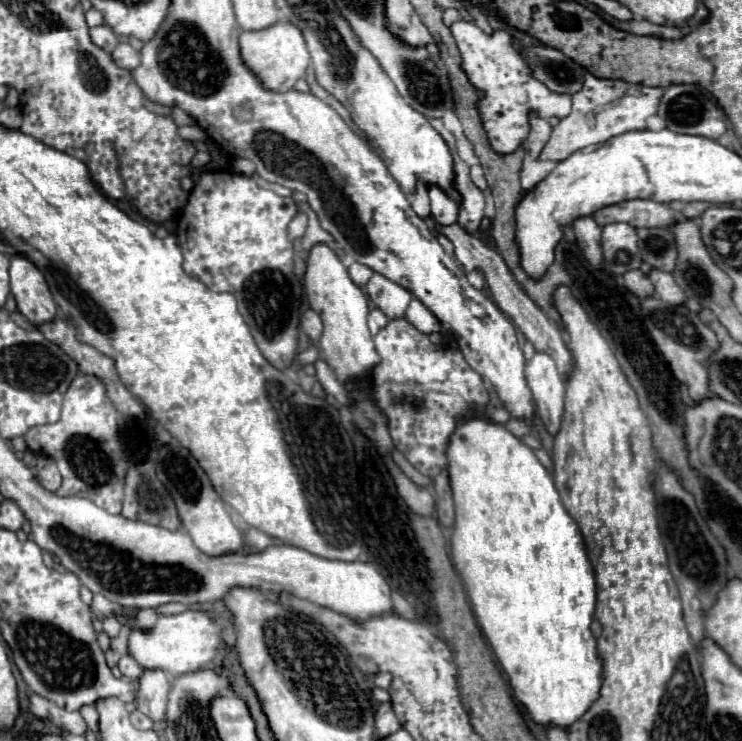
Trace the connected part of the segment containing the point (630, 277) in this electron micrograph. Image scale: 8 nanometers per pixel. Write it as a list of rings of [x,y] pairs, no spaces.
[[[628,270],[628,272],[622,276],[622,280],[624,280],[624,286],[626,286],[632,294],[636,294],[638,298],[646,298],[646,296],[650,296],[650,294],[654,292],[648,276],[642,274],[640,270]]]

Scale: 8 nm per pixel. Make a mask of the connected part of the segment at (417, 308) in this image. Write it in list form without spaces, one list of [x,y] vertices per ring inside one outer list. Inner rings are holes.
[[[414,298],[406,310],[406,320],[412,320],[412,324],[416,324],[416,328],[420,328],[420,332],[424,334],[432,334],[432,332],[442,332],[442,326],[438,322],[438,318],[418,300]]]

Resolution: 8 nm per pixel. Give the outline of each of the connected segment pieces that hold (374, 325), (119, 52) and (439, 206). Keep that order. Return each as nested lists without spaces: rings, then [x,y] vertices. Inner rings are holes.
[[[374,308],[368,316],[368,328],[372,334],[378,334],[380,328],[384,328],[388,324],[388,316],[380,310],[380,308]]]
[[[120,42],[120,44],[114,48],[112,58],[114,58],[114,62],[116,62],[120,68],[126,68],[126,70],[134,70],[134,68],[140,64],[140,52],[134,50],[128,42]]]
[[[430,186],[430,206],[432,206],[432,220],[440,226],[454,224],[458,220],[458,204],[450,200],[438,186]]]

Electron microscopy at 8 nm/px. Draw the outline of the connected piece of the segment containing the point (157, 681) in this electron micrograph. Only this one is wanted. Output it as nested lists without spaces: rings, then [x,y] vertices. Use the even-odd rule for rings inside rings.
[[[144,670],[140,676],[140,688],[136,694],[136,708],[150,720],[164,720],[168,706],[170,676],[162,670]]]

